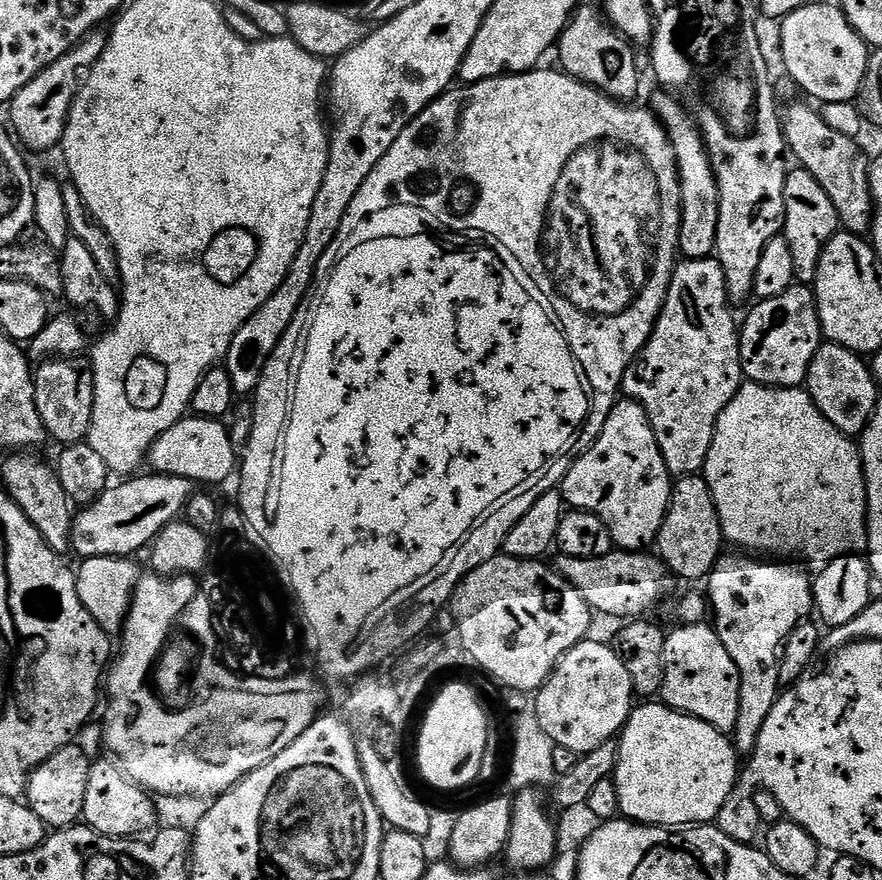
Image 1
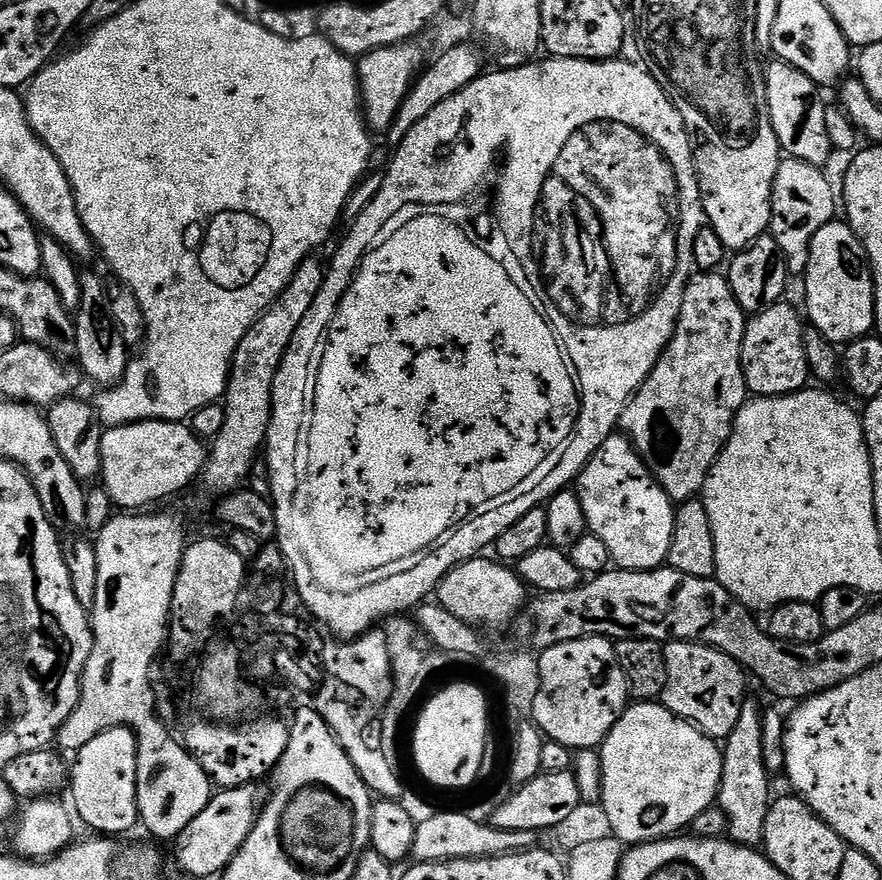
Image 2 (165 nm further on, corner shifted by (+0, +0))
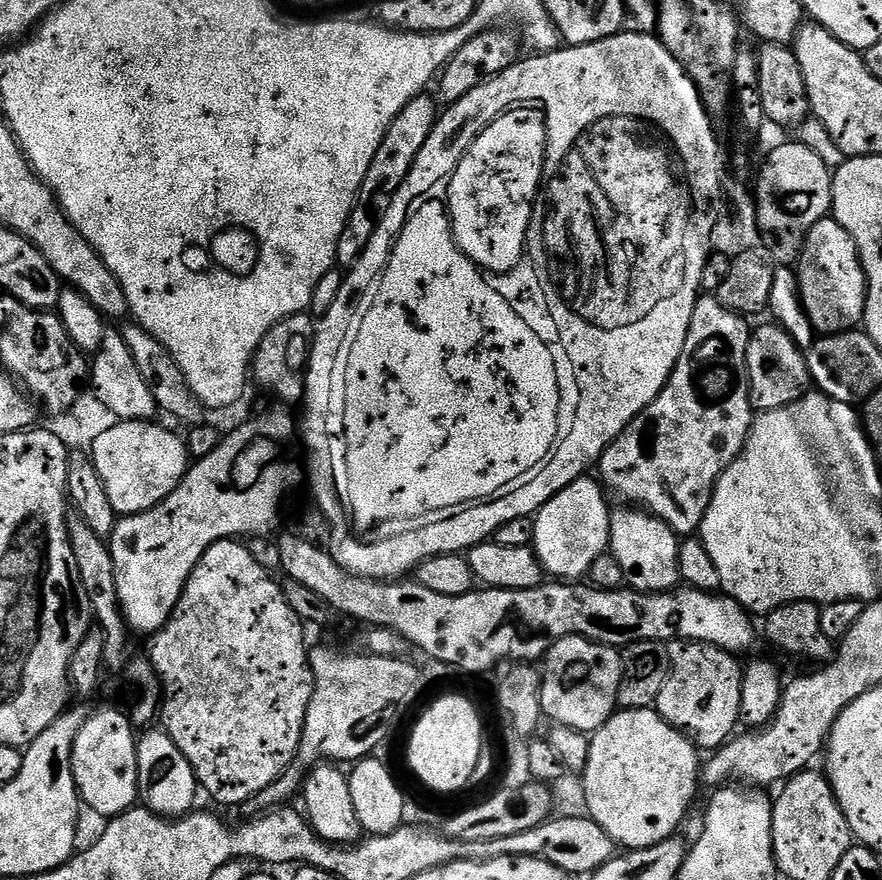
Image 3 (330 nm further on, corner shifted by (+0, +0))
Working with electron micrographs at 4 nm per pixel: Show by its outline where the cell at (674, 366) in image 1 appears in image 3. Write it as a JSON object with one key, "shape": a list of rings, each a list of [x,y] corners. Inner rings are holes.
{"shape":[[[701,295],[690,318],[690,330],[686,334],[682,354],[666,386],[658,398],[642,410],[642,414],[629,420],[626,430],[622,430],[620,437],[609,444],[598,461],[599,479],[612,496],[621,496],[624,499],[621,501],[651,512],[670,525],[680,538],[691,537],[699,529],[718,478],[740,457],[752,428],[754,409],[748,397],[746,346],[753,329],[748,328],[748,324],[749,321],[739,312],[722,306],[715,295]]]}

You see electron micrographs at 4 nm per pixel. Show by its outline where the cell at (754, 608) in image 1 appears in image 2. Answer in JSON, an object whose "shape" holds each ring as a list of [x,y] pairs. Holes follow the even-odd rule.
{"shape":[[[752,698],[745,699],[738,714],[738,723],[734,725],[734,730],[730,730],[728,739],[722,744],[724,761],[718,806],[728,820],[727,835],[732,843],[746,848],[763,845],[768,805],[774,796],[774,792],[768,789],[770,775],[763,760],[763,726],[762,708],[759,708]]]}

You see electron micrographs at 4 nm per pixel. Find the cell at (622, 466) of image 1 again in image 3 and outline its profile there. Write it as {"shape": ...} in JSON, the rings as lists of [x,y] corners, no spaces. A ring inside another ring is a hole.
{"shape":[[[620,506],[609,522],[610,555],[622,566],[624,584],[636,592],[671,592],[681,583],[678,570],[680,540],[672,527],[647,510]]]}

